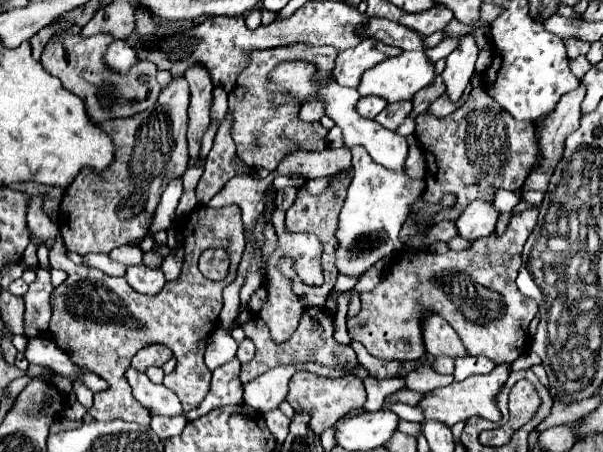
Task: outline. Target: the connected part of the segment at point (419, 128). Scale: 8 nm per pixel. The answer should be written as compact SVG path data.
M474 87L468 101L448 117L438 119L436 115L424 111L416 117L414 135L426 155L428 173L424 177L424 201L440 203L444 193L454 193L458 197L454 209L438 211L428 225L448 221L448 217L456 221L466 205L476 199L492 203L498 189L520 191L538 151L534 141L534 123L516 121L512 115L504 113L504 109L500 109L500 105L496 105L496 101L492 101L482 87Z

